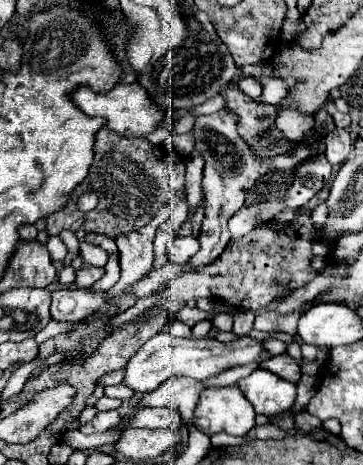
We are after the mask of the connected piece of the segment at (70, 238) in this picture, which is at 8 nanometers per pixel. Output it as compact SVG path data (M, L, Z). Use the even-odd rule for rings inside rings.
M71 230L61 232L61 234L59 234L59 238L61 238L61 240L65 242L65 246L67 246L67 256L65 256L63 264L65 264L65 266L69 266L69 264L71 264L71 260L73 260L75 256L79 256L79 240L77 240L75 232L71 232Z

